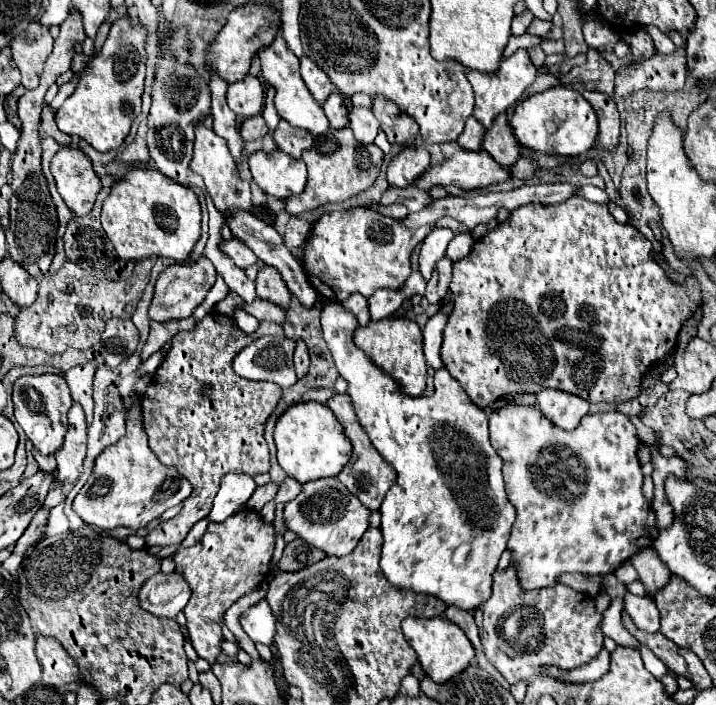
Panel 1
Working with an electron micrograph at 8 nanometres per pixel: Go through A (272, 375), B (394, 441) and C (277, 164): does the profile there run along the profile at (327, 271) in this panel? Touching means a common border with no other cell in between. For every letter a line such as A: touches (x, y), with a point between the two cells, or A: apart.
A: apart
B: touches (335, 301)
C: apart

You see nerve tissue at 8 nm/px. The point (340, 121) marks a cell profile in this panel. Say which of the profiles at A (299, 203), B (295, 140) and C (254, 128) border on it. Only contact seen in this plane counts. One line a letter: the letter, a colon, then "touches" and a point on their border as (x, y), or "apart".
A: touches (338, 128)
B: apart
C: apart

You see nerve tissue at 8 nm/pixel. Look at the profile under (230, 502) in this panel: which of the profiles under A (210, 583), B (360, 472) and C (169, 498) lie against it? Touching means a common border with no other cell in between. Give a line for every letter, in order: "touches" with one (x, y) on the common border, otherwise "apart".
A: touches (228, 516)
B: apart
C: apart

